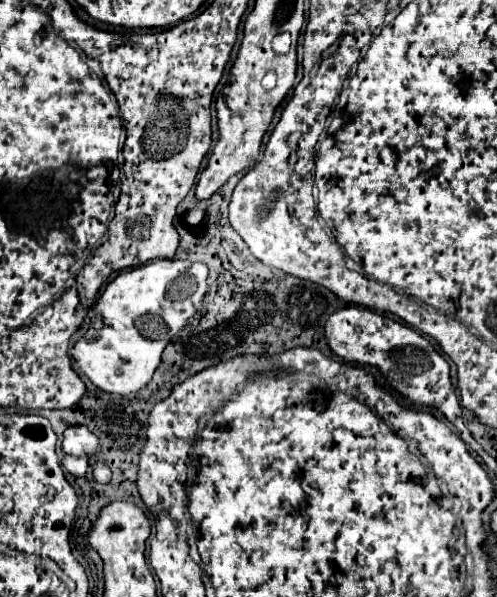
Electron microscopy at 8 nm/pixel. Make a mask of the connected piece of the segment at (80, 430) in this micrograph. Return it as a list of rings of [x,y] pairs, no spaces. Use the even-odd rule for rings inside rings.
[[[68,427],[64,431],[64,441],[62,441],[62,449],[64,453],[72,453],[72,455],[86,455],[92,457],[98,449],[98,437],[88,431],[86,427]],[[78,437],[78,439],[74,439]]]

